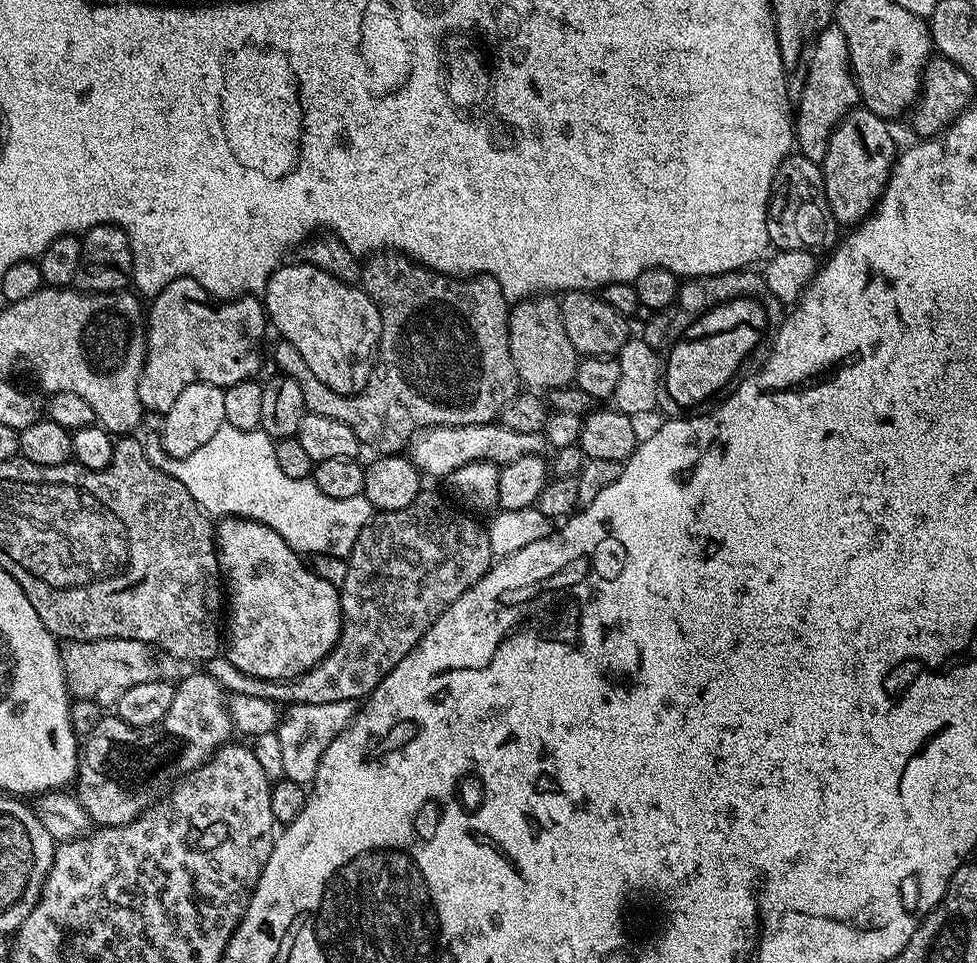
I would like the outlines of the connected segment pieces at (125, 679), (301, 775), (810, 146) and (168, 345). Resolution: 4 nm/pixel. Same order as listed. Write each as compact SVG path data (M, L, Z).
M114 638L112 640L69 640L60 649L60 657L64 663L64 676L68 679L69 693L77 700L89 700L90 702L98 702L101 706L115 705L118 698L122 698L122 694L126 694L126 690L130 690L130 686L138 686L138 682L150 682L157 679L156 660L153 649L149 645L138 642L137 640L123 640L122 638Z
M357 701L318 702L317 704L294 704L283 713L274 733L274 741L280 747L280 768L283 779L293 780L305 786L311 785L318 774L318 762L334 738L346 730L346 726L356 716Z
M826 27L811 45L806 82L794 108L794 144L799 155L823 165L830 134L840 119L859 104L860 91L852 76L852 65L848 62L846 34L842 34L838 27Z
M189 276L170 282L157 296L151 297L146 323L148 353L138 382L138 396L148 414L168 412L170 406L178 402L178 394L182 394L182 390L191 384L203 382L225 389L243 380L253 379L260 368L260 355L264 352L264 331L270 328L264 305L255 295L237 296L231 302L221 302Z

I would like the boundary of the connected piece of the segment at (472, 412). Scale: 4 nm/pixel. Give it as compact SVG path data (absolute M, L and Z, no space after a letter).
M391 250L369 255L364 262L362 287L380 307L380 347L372 365L372 376L358 394L338 394L330 390L326 382L318 382L302 354L294 350L291 342L281 339L276 348L276 364L280 367L277 369L298 382L305 409L350 426L361 445L368 447L369 444L376 454L403 453L413 432L434 424L470 426L493 423L522 388L520 375L514 370L514 358L510 358L510 301L502 294L502 286L498 286L492 276L444 276L424 268L411 256L401 256Z

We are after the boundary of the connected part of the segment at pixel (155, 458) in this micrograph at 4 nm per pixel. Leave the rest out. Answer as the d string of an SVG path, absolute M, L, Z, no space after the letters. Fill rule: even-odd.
M225 423L206 446L198 446L194 454L181 460L172 459L159 439L152 438L146 444L148 461L178 478L178 482L190 490L190 498L194 498L209 517L240 516L243 520L270 526L293 550L309 557L348 557L358 534L374 515L372 503L363 495L329 498L310 478L286 478L278 466L278 458L274 458L275 449L272 437L265 432L243 432Z

